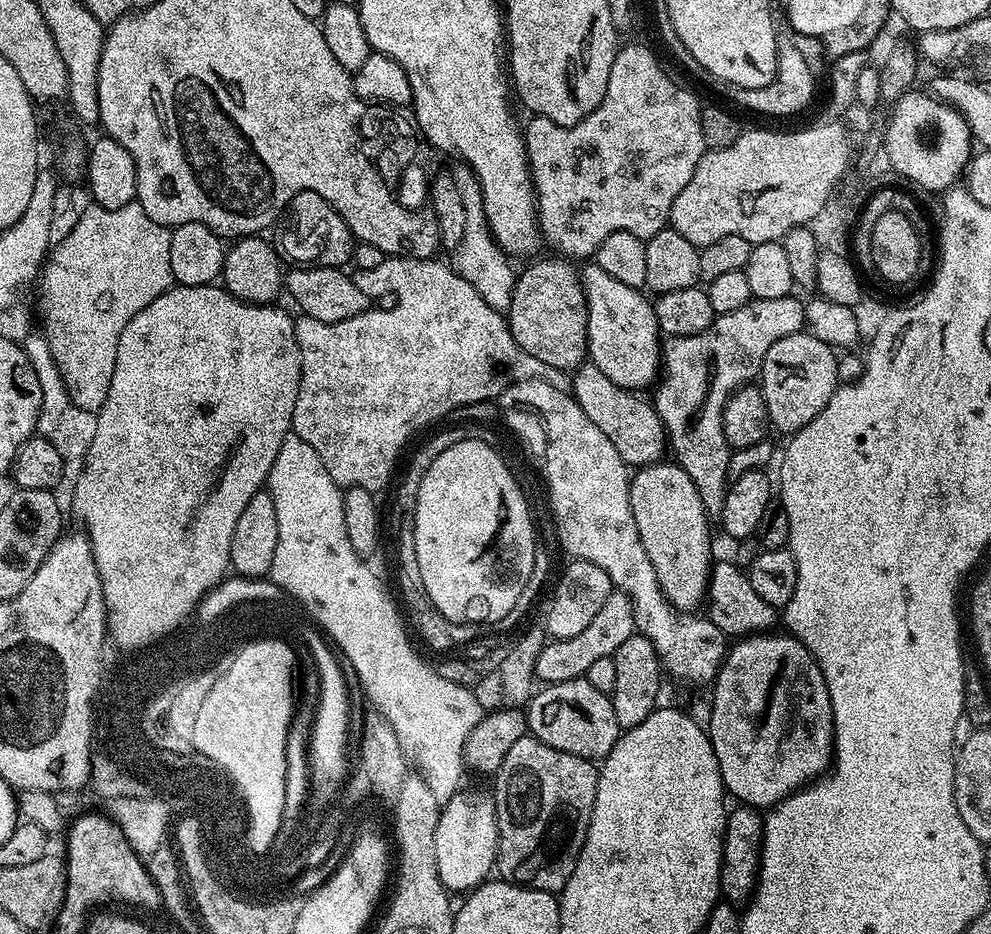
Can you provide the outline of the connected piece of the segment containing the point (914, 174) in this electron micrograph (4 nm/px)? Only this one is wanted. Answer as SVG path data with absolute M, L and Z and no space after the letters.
M909 90L899 101L891 105L890 115L886 120L884 132L884 148L887 163L900 176L905 176L912 184L917 184L918 189L930 193L943 193L951 189L956 179L965 175L969 160L974 155L974 137L968 124L951 104L937 100L927 91L916 92Z

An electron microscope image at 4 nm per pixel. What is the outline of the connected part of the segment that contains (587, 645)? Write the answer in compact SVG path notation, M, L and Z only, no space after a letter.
M613 590L610 598L606 598L602 605L602 610L598 610L597 616L589 622L586 630L582 630L582 634L574 634L574 638L561 640L549 639L545 643L544 649L538 654L536 680L547 686L587 677L590 665L598 662L598 658L615 657L618 646L622 646L622 642L626 642L626 638L630 638L635 632L631 598L625 592Z

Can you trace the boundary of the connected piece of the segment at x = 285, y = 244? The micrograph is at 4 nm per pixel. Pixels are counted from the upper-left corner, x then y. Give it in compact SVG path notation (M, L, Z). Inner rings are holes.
M313 192L295 196L285 206L280 219L274 225L274 244L281 257L292 266L314 268L344 268L354 256L354 237L341 218L340 213Z

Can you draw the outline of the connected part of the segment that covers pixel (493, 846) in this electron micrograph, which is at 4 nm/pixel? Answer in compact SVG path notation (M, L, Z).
M458 790L443 803L438 815L435 860L445 888L459 894L483 883L493 871L497 852L497 818L495 799L480 790Z

